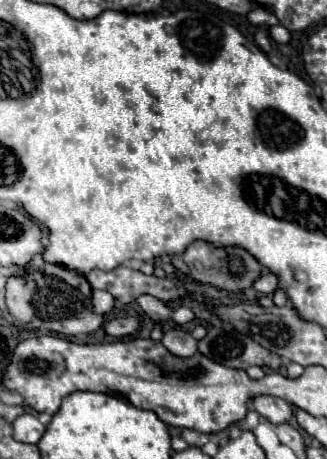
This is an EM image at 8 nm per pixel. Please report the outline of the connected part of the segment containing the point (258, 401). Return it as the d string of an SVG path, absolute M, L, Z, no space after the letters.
M256 396L252 398L254 410L260 412L264 418L268 418L272 424L284 424L294 416L292 406L276 396Z

